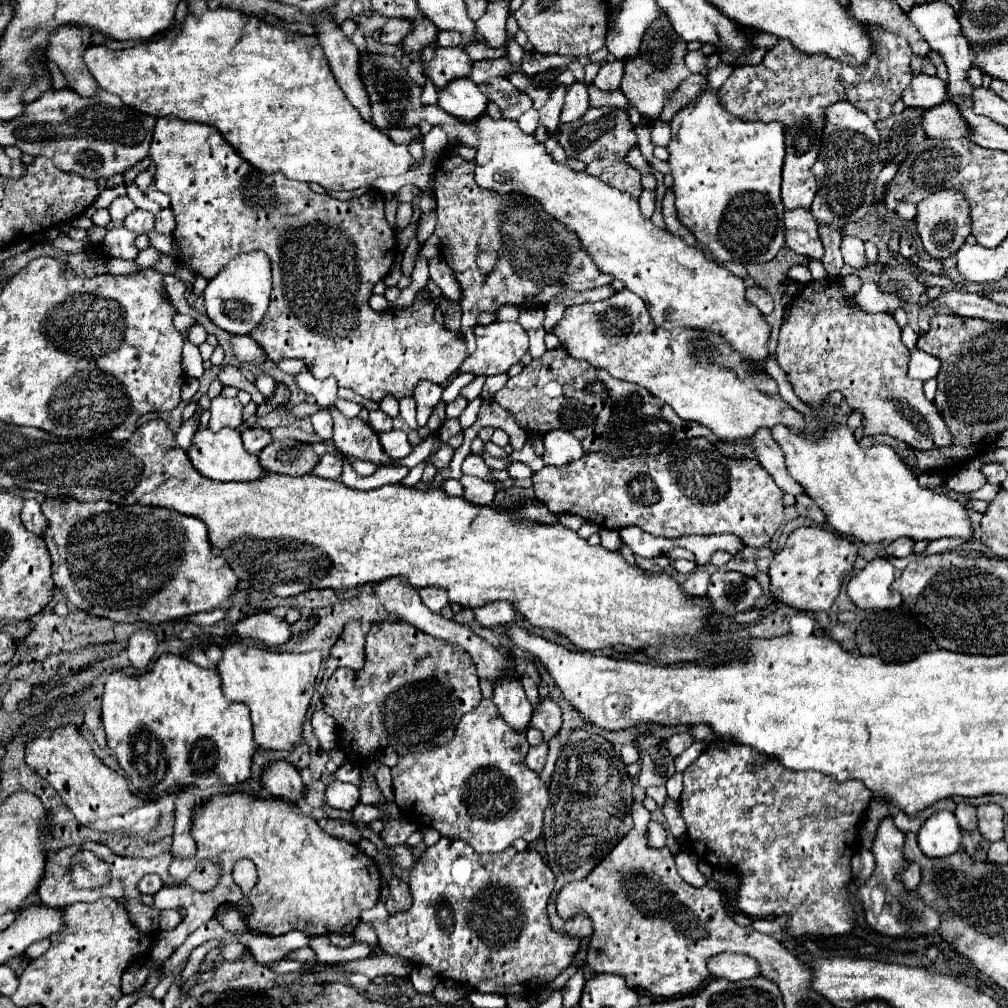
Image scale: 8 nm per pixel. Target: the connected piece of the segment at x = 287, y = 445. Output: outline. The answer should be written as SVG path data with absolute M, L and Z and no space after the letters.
M297 440L271 442L263 452L259 452L259 460L267 472L287 476L309 474L319 464L319 456L313 452L313 448Z

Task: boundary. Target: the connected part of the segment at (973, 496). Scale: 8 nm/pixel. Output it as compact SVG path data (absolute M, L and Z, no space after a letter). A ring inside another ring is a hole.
M985 484L981 490L971 492L971 494L967 494L967 496L969 497L969 500L983 500L983 502L991 502L991 500L997 496L997 492L999 492L999 488L997 488L997 486Z

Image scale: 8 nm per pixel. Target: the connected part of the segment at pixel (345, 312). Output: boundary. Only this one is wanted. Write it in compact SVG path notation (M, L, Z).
M177 118L157 120L149 158L155 164L153 188L171 198L177 222L173 232L179 246L177 264L211 280L237 254L263 250L269 256L275 280L271 304L251 338L273 362L299 358L315 378L335 376L339 386L349 386L363 398L379 402L385 394L393 394L397 400L409 396L419 380L441 384L467 358L465 338L433 320L437 306L431 294L427 302L415 302L404 309L376 312L369 308L367 302L373 286L387 276L395 260L395 232L385 220L385 202L379 194L377 198L363 194L361 198L341 202L327 194L315 194L309 184L289 180L283 174L261 174L237 156L215 128Z

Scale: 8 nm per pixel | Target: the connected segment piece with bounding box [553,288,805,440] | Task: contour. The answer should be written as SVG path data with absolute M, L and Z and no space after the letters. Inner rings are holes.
M627 288L603 302L569 306L553 332L567 344L571 356L587 360L615 378L647 388L669 404L677 416L707 426L721 440L743 440L753 436L757 428L777 424L795 430L805 426L803 414L781 400L777 382L765 378L765 374L757 376L757 368L749 368L749 362L743 362L721 336L693 328L675 328L671 332L657 328L643 300Z

